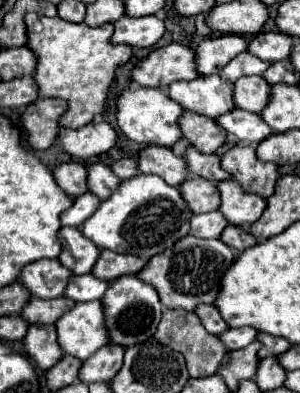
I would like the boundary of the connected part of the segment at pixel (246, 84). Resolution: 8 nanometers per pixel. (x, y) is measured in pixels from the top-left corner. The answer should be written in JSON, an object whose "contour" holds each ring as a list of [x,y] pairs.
{"contour":[[[239,77],[233,83],[233,105],[259,113],[269,101],[269,83],[263,77]]]}

